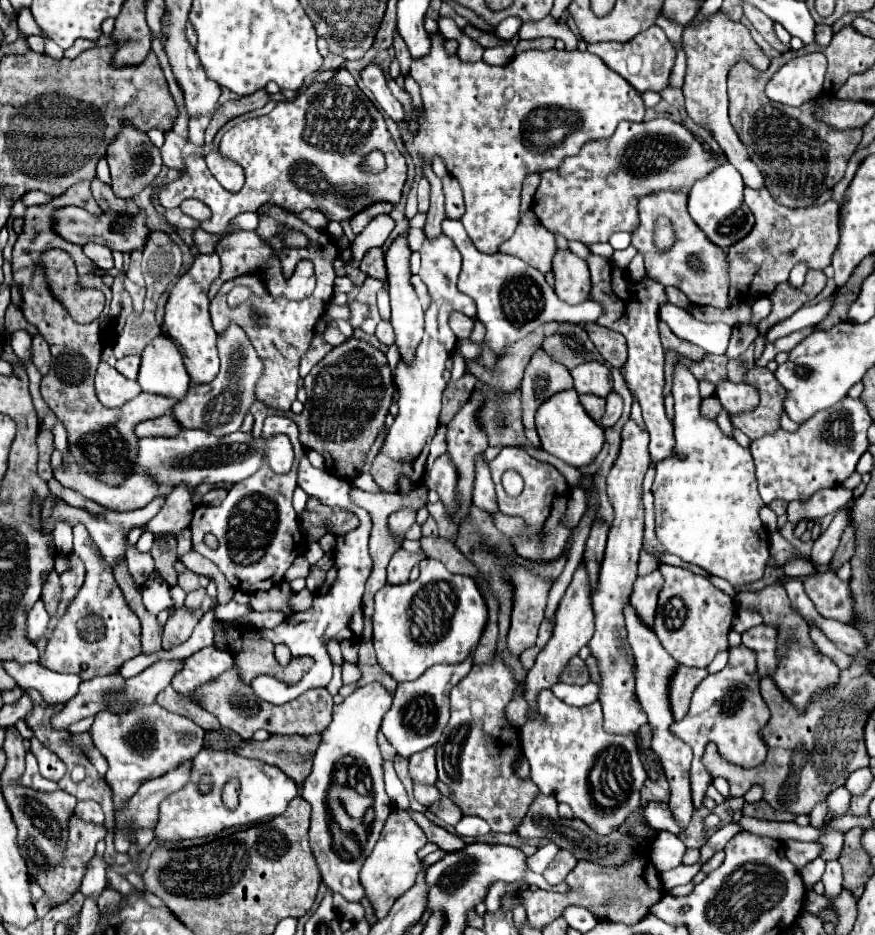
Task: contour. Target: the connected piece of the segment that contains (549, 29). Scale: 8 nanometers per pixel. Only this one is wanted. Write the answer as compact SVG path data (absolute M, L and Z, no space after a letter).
M551 14L535 20L535 22L525 22L519 28L519 38L525 40L533 40L533 38L541 38L541 36L551 36L551 38L561 38L565 42L565 48L577 48L577 36L569 30L567 22L561 18L553 18Z

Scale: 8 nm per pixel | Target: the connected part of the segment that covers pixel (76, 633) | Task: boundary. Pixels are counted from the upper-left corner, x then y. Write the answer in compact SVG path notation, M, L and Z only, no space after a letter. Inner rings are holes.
M75 524L73 526L73 552L83 560L85 564L85 584L79 590L79 594L73 598L73 602L69 604L65 616L59 620L53 636L49 638L45 656L39 660L39 664L43 664L45 668L53 670L53 672L73 672L79 674L81 672L81 664L87 664L87 672L81 672L81 678L93 678L93 676L107 676L107 674L115 674L117 668L137 656L141 652L141 622L137 618L137 614L127 606L121 588L117 586L115 578L113 578L113 570L111 566L103 560L103 554L99 552L99 548L95 546L95 542L91 540L85 524ZM87 616L97 616L103 622L105 634L101 640L97 642L87 642L81 636L81 630L77 628L79 620L87 618Z

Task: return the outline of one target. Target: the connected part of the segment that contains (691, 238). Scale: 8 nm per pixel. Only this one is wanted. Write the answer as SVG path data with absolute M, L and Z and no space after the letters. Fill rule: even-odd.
M655 192L639 200L639 218L641 224L633 234L631 244L643 254L647 274L663 286L677 286L685 292L691 304L711 304L717 308L727 308L727 292L729 292L729 276L727 276L727 258L723 248L707 240L705 232L691 220L687 210L687 194L683 192ZM659 216L671 220L675 242L667 250L659 250L655 244L655 222Z

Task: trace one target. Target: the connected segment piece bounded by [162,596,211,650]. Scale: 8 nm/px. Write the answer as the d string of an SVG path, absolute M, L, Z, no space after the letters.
M207 596L203 600L201 610L197 610L197 612L191 614L187 608L181 608L181 612L175 612L175 616L169 616L169 620L167 620L165 628L163 628L163 649L170 650L174 646L178 646L187 641L191 636L191 632L193 632L193 628L197 626L199 618L209 610L209 606L211 606L211 598Z

